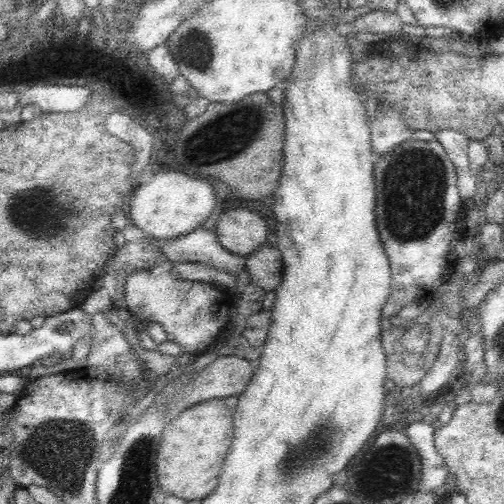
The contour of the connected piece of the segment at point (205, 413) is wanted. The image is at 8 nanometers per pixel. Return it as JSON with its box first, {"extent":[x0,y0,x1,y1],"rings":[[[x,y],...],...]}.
{"extent":[156,399,233,500],"rings":[[[213,399],[184,409],[168,419],[172,422],[165,424],[156,461],[157,481],[159,487],[166,494],[173,497],[178,496],[184,500],[198,500],[198,498],[202,500],[202,498],[206,498],[206,494],[212,494],[216,490],[220,466],[222,466],[222,460],[230,448],[232,412],[233,409],[225,404],[224,399]]]}

